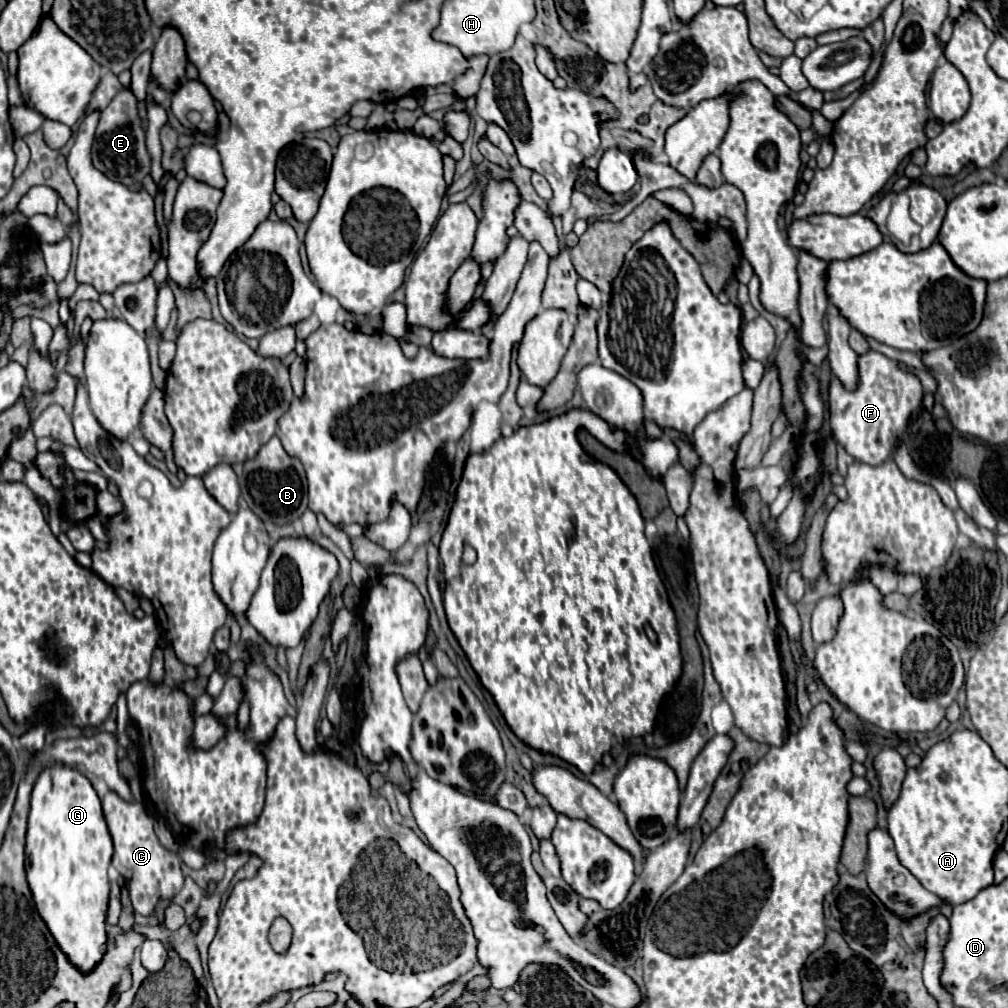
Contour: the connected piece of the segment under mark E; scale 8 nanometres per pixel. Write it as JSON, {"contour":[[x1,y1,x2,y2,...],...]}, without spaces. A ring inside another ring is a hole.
{"contour":[[122,88,112,102,100,112,100,122,96,128,94,144,92,144,92,162,94,166,108,174,120,176,120,182,132,190,144,190,144,178,150,176,150,154,146,150,144,138,144,118,140,116,140,104,132,92,132,88]]}

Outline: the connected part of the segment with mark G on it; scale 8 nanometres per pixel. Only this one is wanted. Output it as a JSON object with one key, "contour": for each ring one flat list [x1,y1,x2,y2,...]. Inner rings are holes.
{"contour":[[64,764,46,766,32,790,32,804,28,816,28,834,26,834,26,874,28,884,34,896,38,914,50,928,54,940,62,952,70,958,74,966,82,972,90,972,102,958,106,950,106,908,108,908,108,876,106,870,112,860,112,838,104,820,100,798,92,782,80,774,76,768]]}

